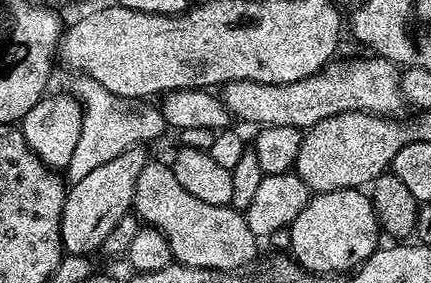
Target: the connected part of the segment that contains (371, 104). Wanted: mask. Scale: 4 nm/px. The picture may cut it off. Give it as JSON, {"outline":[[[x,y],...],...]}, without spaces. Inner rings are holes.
{"outline":[[[375,54],[343,68],[337,62],[329,63],[321,72],[289,84],[262,82],[230,82],[219,89],[218,95],[235,121],[245,120],[255,126],[294,126],[301,130],[313,128],[318,122],[347,112],[372,112],[375,116],[396,118],[406,108],[400,89],[401,69],[386,58]]]}

